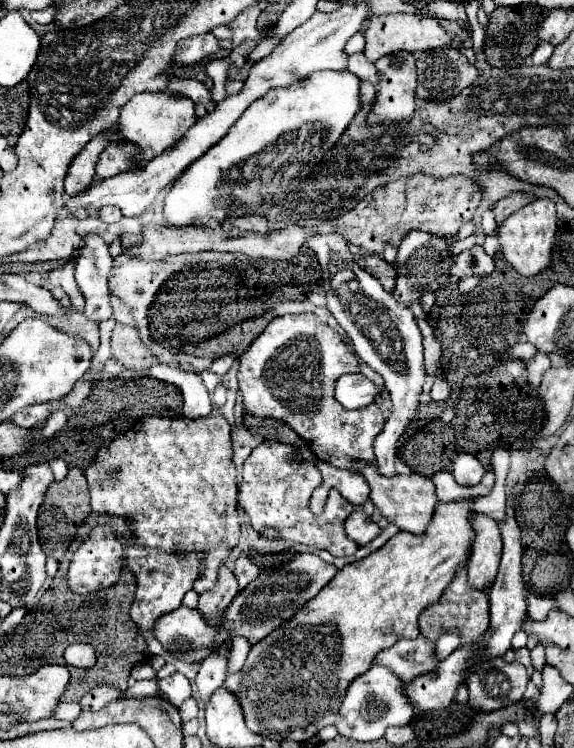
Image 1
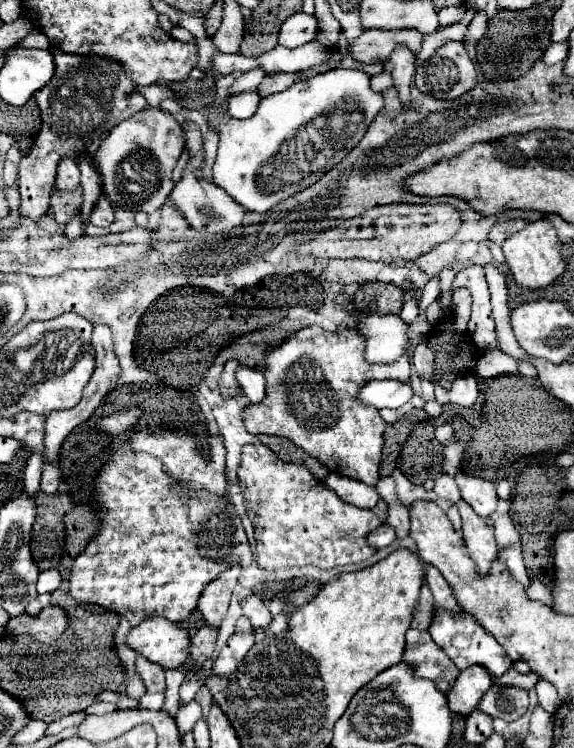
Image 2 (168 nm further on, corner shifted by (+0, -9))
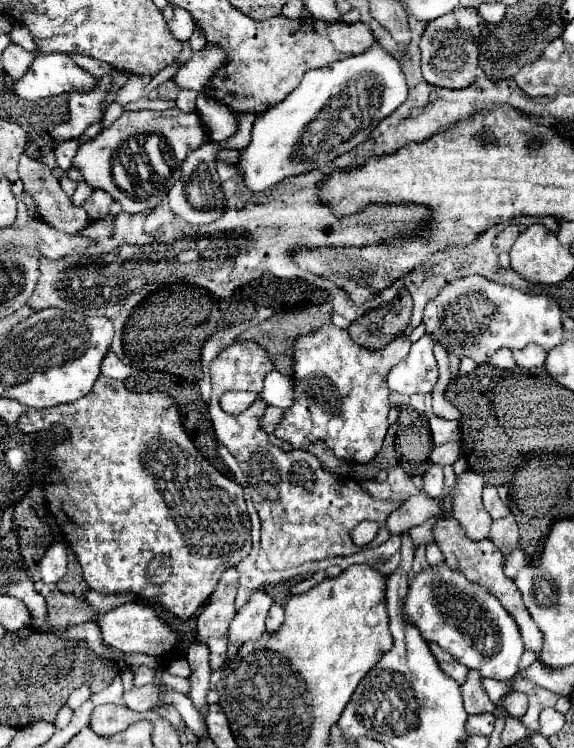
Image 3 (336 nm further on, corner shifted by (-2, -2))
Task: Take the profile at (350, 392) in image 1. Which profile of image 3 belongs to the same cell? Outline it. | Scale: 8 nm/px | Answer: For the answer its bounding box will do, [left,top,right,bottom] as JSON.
[386,335,438,395]

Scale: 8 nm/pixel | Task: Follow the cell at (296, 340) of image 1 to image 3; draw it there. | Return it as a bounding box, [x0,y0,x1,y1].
[274,323,410,463]

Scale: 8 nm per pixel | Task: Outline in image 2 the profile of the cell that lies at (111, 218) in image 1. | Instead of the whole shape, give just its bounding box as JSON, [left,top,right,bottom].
[90,196,114,228]

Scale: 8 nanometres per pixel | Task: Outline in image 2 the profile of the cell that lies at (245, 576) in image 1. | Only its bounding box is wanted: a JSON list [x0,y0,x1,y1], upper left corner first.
[242,594,272,628]

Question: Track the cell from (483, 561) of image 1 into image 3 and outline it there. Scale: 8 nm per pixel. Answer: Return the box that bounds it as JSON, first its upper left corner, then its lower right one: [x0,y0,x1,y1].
[452,471,492,541]

